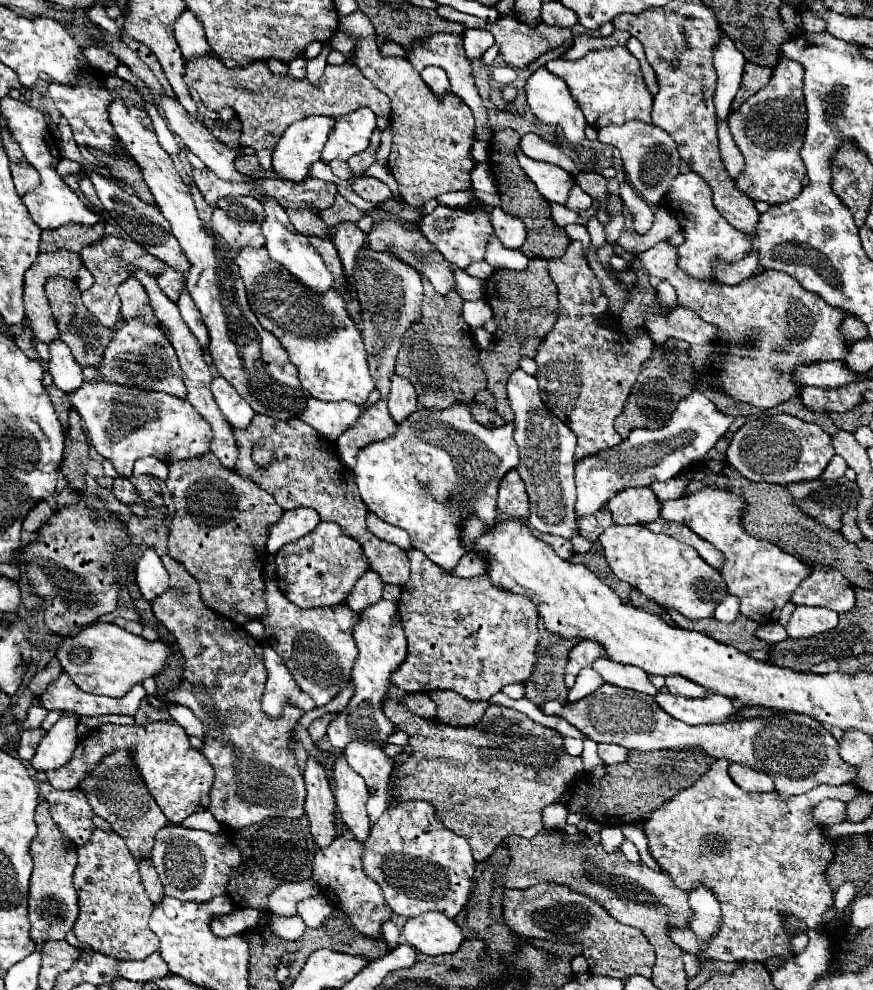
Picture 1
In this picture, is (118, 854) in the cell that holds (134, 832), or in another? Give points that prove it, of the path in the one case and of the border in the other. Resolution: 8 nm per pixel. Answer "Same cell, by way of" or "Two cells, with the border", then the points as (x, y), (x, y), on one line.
Two cells, with the border (112, 830), (118, 833), (126, 842), (130, 853), (132, 853), (136, 863), (139, 865), (142, 885), (150, 901), (155, 904)

